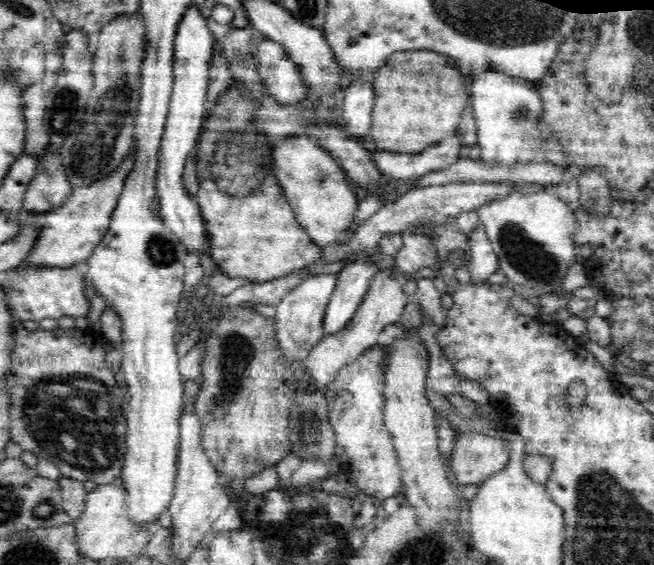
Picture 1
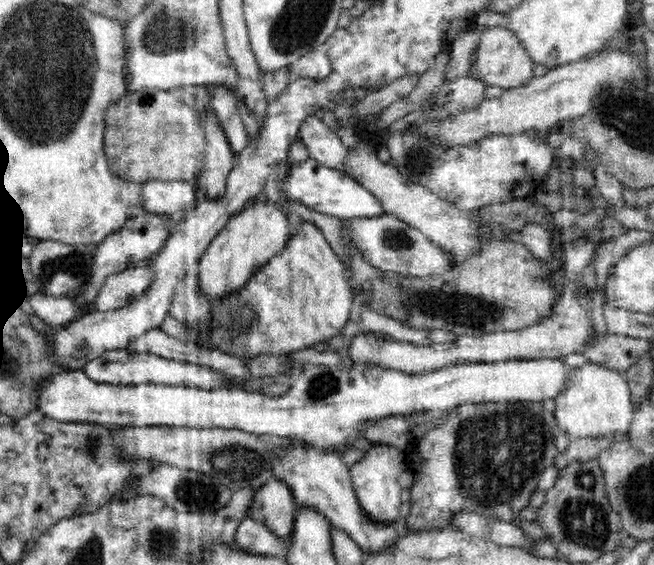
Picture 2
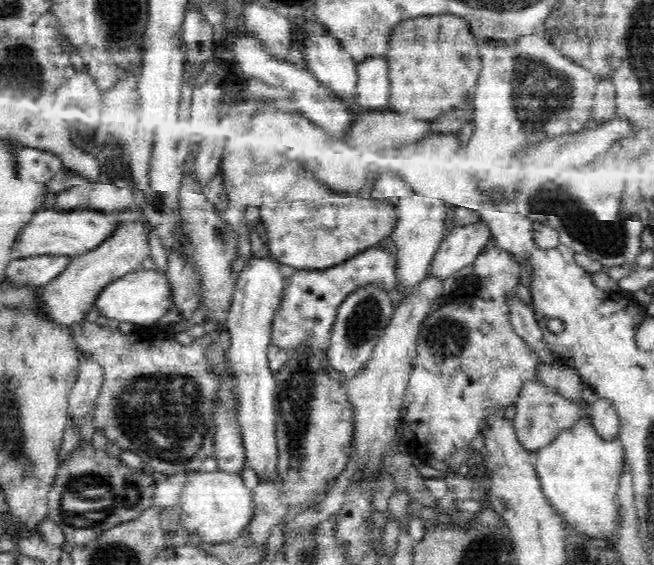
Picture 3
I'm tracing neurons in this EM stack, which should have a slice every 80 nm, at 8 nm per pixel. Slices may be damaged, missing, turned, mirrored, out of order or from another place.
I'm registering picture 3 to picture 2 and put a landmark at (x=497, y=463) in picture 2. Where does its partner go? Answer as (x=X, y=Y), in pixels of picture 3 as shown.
(x=143, y=413)

